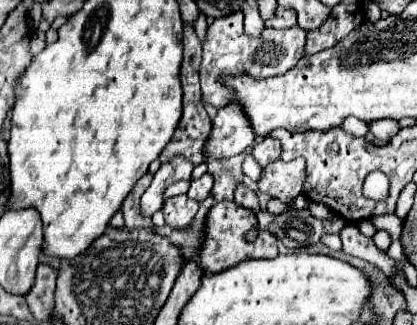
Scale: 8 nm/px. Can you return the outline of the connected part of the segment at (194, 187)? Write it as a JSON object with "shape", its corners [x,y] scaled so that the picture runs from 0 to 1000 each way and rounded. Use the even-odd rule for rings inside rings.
{"shape":[[[492,532],[482,551],[458,557],[458,582],[448,588],[448,600],[458,612],[468,612],[468,618],[492,618],[501,588],[506,588],[506,575],[511,575],[511,545],[501,532]]]}

